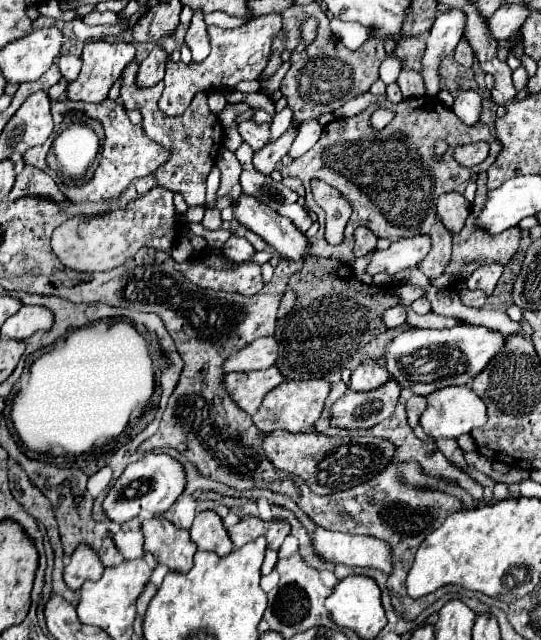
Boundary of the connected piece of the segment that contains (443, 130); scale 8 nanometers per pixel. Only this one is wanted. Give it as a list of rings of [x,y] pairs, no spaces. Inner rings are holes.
[[[431,96],[423,98],[409,98],[399,104],[385,102],[384,106],[395,112],[395,120],[381,132],[369,128],[371,112],[379,108],[379,104],[371,104],[357,116],[351,118],[337,118],[329,122],[319,138],[319,142],[301,158],[293,160],[289,166],[279,166],[283,176],[297,176],[303,180],[307,188],[307,206],[317,212],[317,204],[311,202],[309,180],[319,178],[325,180],[329,186],[337,188],[341,196],[357,208],[357,218],[351,218],[345,228],[345,242],[341,246],[329,246],[323,236],[323,222],[319,222],[319,232],[311,238],[309,256],[317,258],[337,258],[347,266],[353,266],[353,232],[359,226],[367,226],[375,232],[377,238],[387,240],[401,240],[411,238],[417,234],[431,236],[431,250],[421,260],[419,270],[427,278],[437,278],[443,274],[445,266],[451,260],[451,234],[445,230],[441,222],[435,220],[435,206],[441,194],[457,190],[463,182],[467,182],[473,174],[485,172],[501,152],[501,142],[491,136],[491,130],[485,124],[465,126],[457,116],[443,106],[439,100]],[[437,140],[445,140],[449,144],[447,154],[443,160],[433,160],[433,146]],[[473,142],[487,142],[489,156],[471,168],[461,166],[453,158],[453,150],[457,146],[473,144]]]

